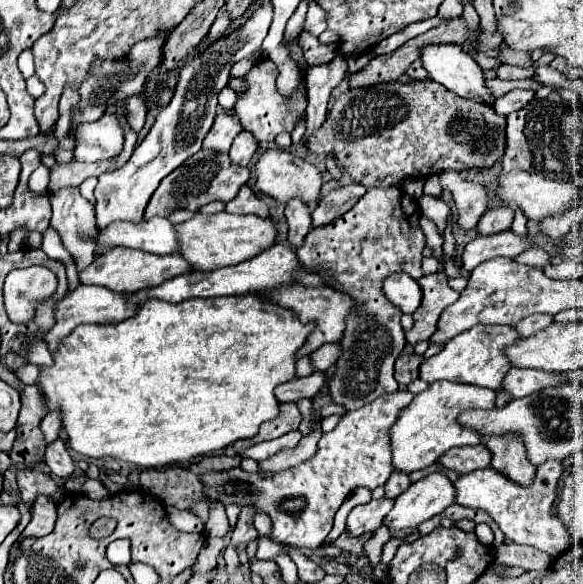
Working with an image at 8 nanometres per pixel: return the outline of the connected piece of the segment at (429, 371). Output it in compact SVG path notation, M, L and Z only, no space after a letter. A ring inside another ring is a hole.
M478 326L462 332L454 340L450 340L438 356L426 358L420 366L420 378L424 382L450 380L462 384L476 384L492 390L500 390L504 376L512 368L512 362L506 356L506 350L520 340L520 334L514 326Z

